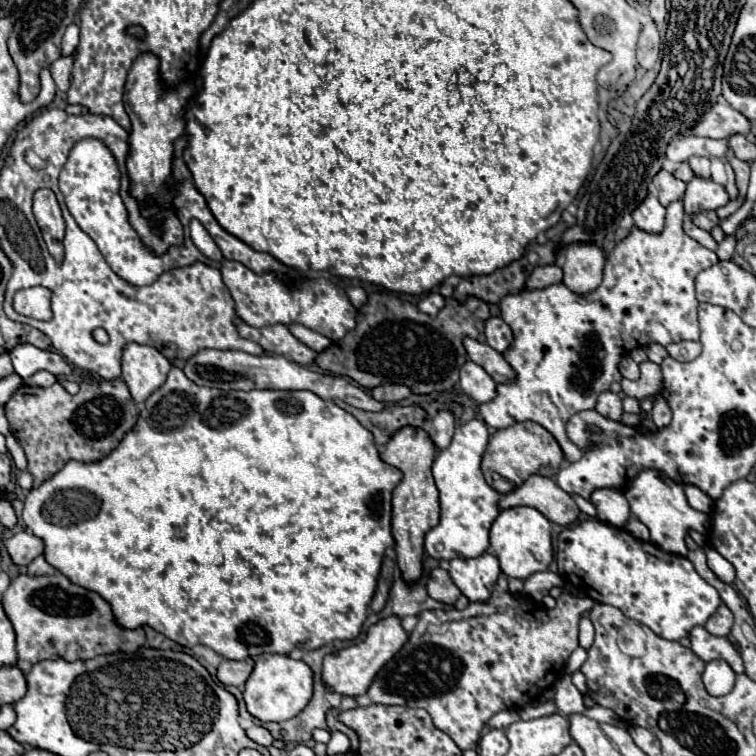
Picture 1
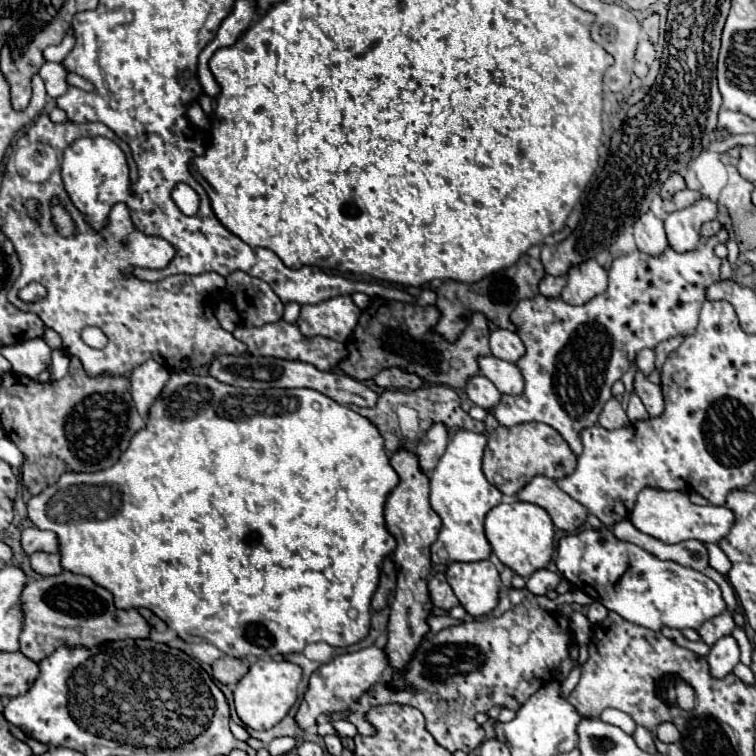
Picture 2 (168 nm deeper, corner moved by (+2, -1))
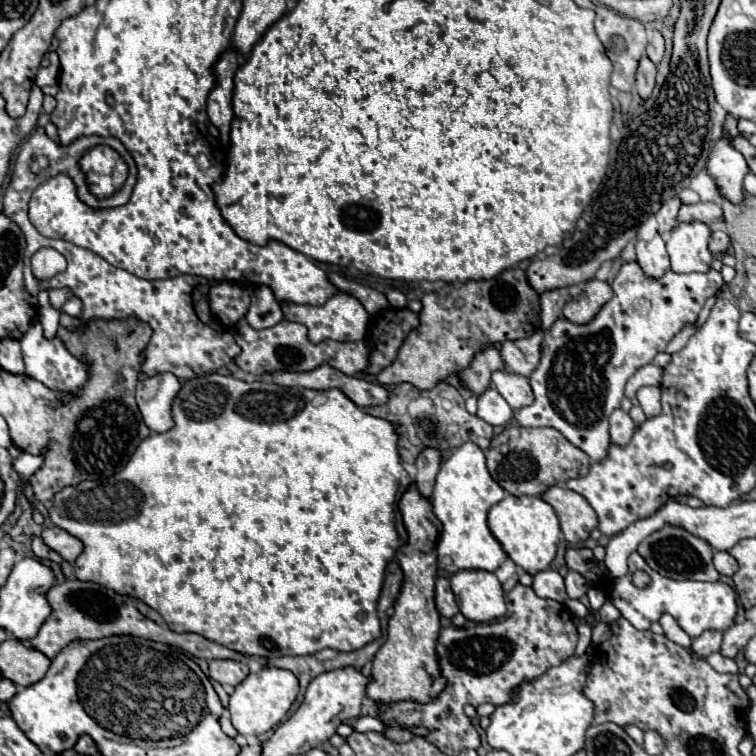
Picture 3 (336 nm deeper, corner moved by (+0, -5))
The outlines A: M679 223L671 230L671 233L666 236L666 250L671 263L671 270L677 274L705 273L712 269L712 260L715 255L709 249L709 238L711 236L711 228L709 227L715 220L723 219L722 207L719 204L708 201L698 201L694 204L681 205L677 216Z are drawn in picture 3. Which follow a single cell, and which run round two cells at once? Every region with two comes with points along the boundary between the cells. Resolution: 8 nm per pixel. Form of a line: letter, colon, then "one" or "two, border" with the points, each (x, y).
A: two, border (679, 222), (697, 220), (704, 222), (708, 226)

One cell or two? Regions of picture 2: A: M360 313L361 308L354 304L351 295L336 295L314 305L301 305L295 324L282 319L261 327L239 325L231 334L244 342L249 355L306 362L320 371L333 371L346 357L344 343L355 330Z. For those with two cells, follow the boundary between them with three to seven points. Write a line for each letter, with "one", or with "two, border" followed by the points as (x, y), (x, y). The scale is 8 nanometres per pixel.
A: two, border (296, 323), (297, 327), (305, 335), (323, 335), (343, 343)

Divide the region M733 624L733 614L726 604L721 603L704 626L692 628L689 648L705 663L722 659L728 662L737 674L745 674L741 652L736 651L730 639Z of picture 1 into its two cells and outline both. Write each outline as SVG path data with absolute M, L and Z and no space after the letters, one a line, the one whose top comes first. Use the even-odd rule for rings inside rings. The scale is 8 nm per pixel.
M721 603L716 613L708 618L704 627L707 633L716 637L730 637L733 624L733 614L730 612L730 609L726 607L726 604Z
M696 626L690 631L689 641L689 648L705 663L722 659L728 662L737 674L745 674L741 652L736 651L730 637L716 637L707 633L704 626Z

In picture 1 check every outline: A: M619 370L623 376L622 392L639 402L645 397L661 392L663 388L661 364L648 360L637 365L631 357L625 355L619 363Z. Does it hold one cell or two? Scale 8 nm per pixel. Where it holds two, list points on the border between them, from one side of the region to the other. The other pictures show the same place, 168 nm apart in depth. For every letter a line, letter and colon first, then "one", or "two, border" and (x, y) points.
A: two, border (639, 365), (639, 377), (637, 379), (623, 378)

